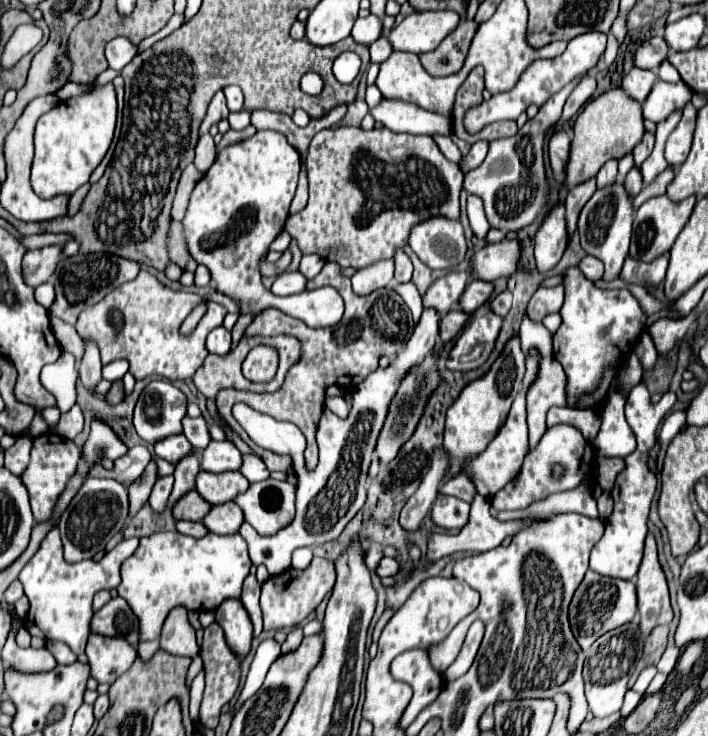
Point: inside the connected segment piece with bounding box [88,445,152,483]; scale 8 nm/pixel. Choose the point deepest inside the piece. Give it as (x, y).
(126, 469)

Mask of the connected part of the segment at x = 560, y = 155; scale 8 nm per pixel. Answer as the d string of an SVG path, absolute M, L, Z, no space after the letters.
M554 131L550 141L548 141L548 157L550 157L550 167L554 171L556 179L564 177L564 165L568 161L570 153L570 137L566 131Z

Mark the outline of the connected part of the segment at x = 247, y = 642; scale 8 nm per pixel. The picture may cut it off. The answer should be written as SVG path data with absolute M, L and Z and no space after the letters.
M226 599L216 609L216 623L222 625L228 645L238 659L244 659L252 649L252 621L238 599Z

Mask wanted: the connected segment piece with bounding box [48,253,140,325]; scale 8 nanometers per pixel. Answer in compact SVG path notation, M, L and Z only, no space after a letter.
M88 253L88 255L66 257L56 267L56 275L54 275L56 299L48 311L50 315L60 317L70 325L76 325L76 317L82 309L102 301L102 297L106 297L110 291L114 291L122 283L132 281L138 275L138 271L140 271L140 265L136 261L122 259L110 253Z

